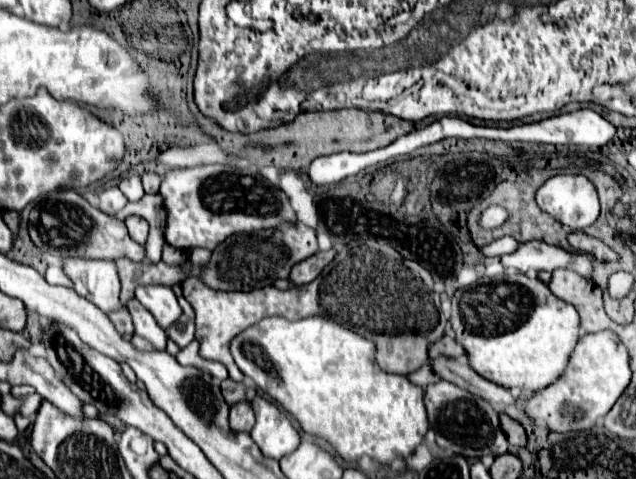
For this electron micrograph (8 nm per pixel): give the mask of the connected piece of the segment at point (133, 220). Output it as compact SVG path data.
M136 215L128 217L124 223L126 223L126 227L128 227L130 237L132 237L136 243L144 245L144 243L146 243L146 237L148 237L148 223L146 223L142 217L136 217Z

